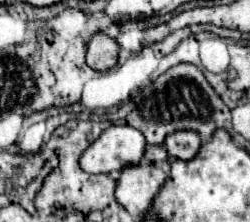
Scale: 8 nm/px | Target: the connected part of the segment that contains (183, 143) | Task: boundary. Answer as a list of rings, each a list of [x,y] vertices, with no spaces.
[[[177,131],[165,139],[165,149],[169,157],[189,161],[199,153],[201,137],[195,131]]]

